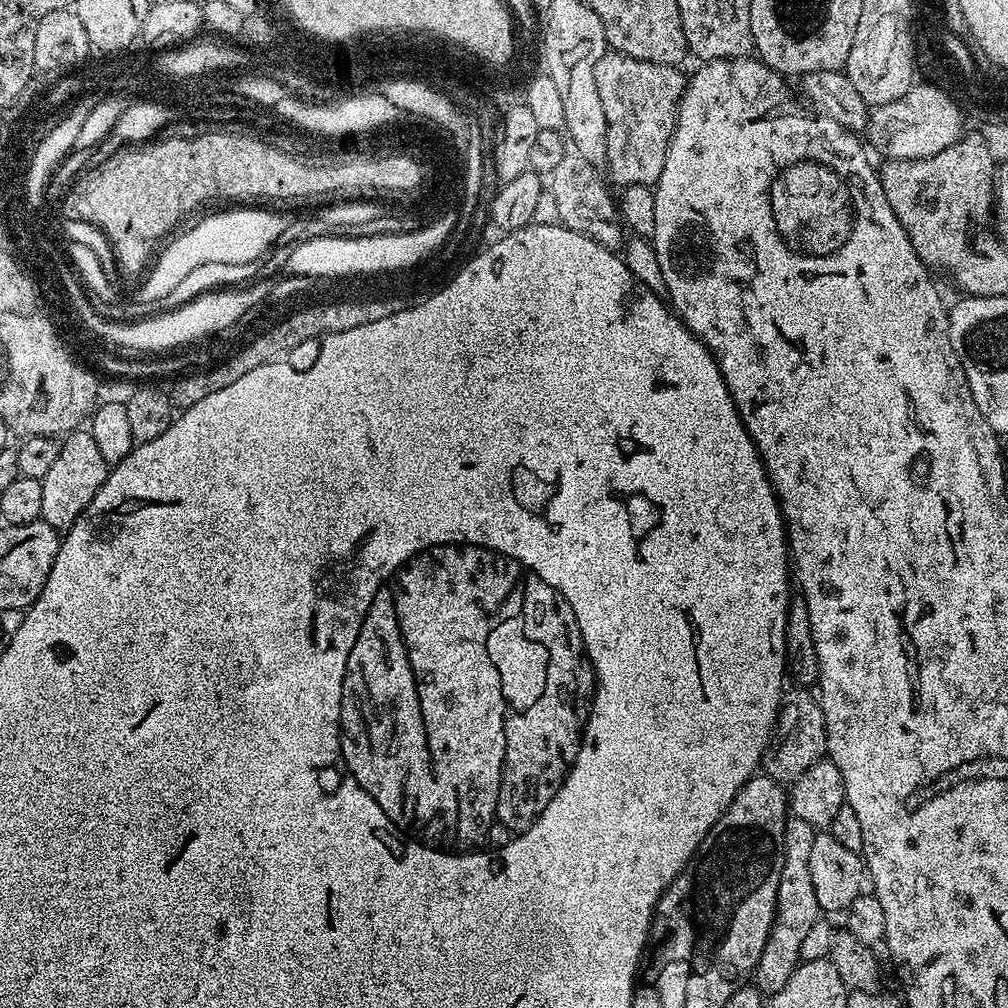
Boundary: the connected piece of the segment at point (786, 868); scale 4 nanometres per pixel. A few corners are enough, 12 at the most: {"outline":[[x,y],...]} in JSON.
{"outline":[[789,815],[776,913],[754,973],[765,997],[801,963],[822,919],[810,849],[817,829]]}

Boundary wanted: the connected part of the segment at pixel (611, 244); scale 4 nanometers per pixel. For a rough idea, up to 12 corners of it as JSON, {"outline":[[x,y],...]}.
{"outline":[[565,154],[546,188],[559,223],[616,250],[626,239],[601,169]]}

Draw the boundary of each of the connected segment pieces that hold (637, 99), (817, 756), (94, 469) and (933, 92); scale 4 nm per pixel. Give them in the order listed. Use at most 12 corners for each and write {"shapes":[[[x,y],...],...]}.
{"shapes":[[[611,50],[594,82],[613,185],[658,182],[686,87]],[[781,695],[763,775],[798,779],[828,751],[819,699]],[[91,431],[63,437],[43,478],[42,518],[68,529],[110,466]],[[943,87],[877,105],[887,159],[932,157],[964,132]]]}

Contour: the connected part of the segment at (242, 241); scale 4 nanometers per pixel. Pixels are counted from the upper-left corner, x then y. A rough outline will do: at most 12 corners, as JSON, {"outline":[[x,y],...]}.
{"outline":[[260,212],[176,240],[146,285],[159,305],[204,260],[256,260],[279,241]]}

